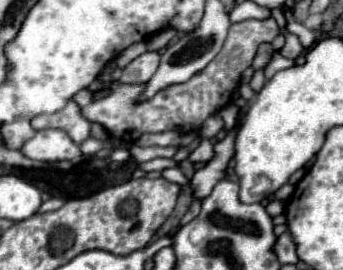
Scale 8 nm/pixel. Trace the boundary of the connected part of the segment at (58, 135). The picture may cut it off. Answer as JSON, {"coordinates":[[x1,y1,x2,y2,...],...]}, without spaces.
{"coordinates":[[62,129,36,131,36,135,32,139,28,139,22,145,20,151,26,157,36,159,36,161,62,161,62,159,68,159,68,161,80,163,84,159,84,155,80,153,80,147]]}

